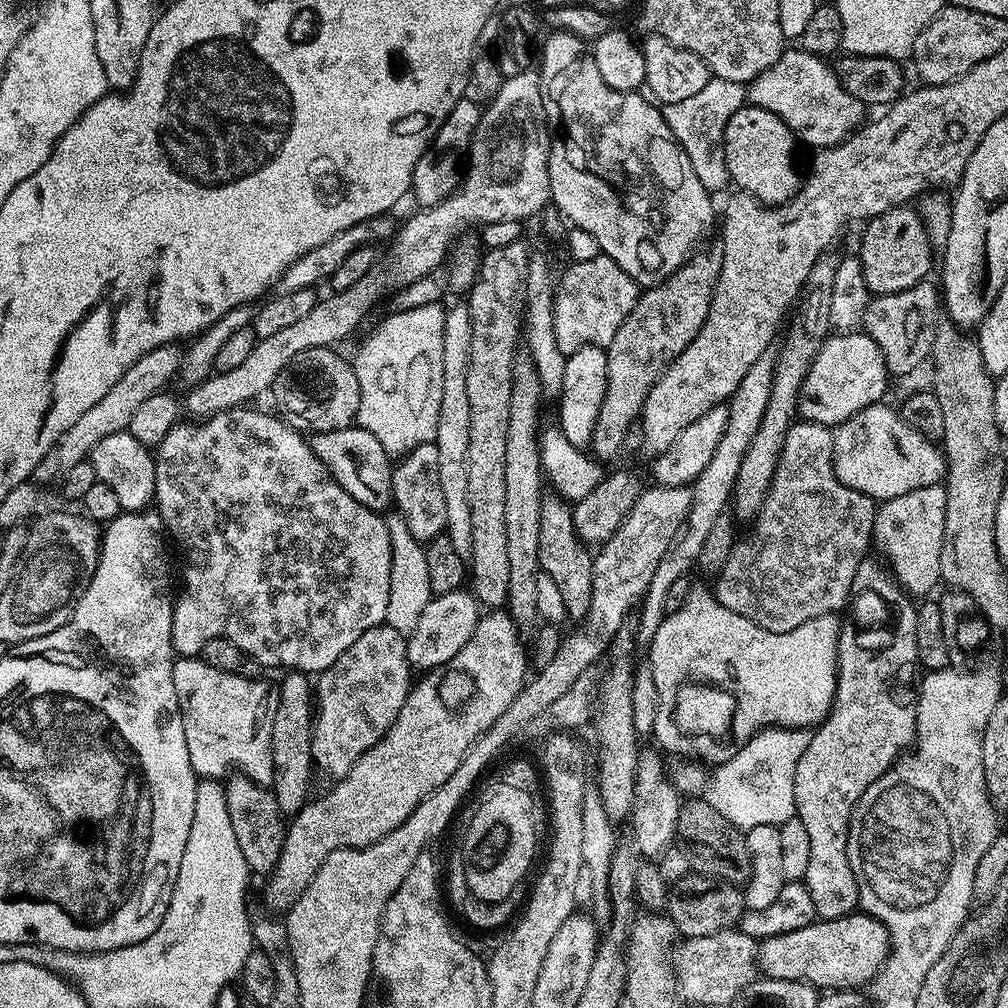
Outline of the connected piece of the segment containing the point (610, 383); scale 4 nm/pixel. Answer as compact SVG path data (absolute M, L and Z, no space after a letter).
M716 247L704 251L689 256L688 263L661 284L643 289L626 322L618 326L614 342L608 344L606 398L602 410L598 410L598 422L594 422L590 445L591 455L597 461L610 459L623 446L628 427L639 421L646 398L660 380L660 375L676 361L682 350L686 350L686 346L690 346L690 342L694 342L698 330L702 330L722 270L721 249Z

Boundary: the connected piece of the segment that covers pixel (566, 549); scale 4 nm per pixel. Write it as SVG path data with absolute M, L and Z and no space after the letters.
M548 498L540 501L540 521L538 522L538 558L543 575L549 576L562 594L562 603L569 621L582 622L590 610L590 594L594 586L592 569L593 553L581 543L574 530L573 505L563 498Z

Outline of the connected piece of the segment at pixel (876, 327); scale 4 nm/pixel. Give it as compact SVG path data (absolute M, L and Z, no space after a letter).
M921 282L901 292L869 299L862 321L863 331L882 350L882 358L893 377L908 376L932 355L936 330L942 323L942 296L929 282Z

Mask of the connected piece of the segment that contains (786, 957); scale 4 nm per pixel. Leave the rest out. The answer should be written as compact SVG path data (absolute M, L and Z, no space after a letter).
M857 910L842 918L817 919L810 926L790 930L790 934L763 937L758 944L758 968L770 980L805 980L817 990L856 990L861 987L859 984L868 986L875 980L886 962L889 947L886 926L867 912Z

